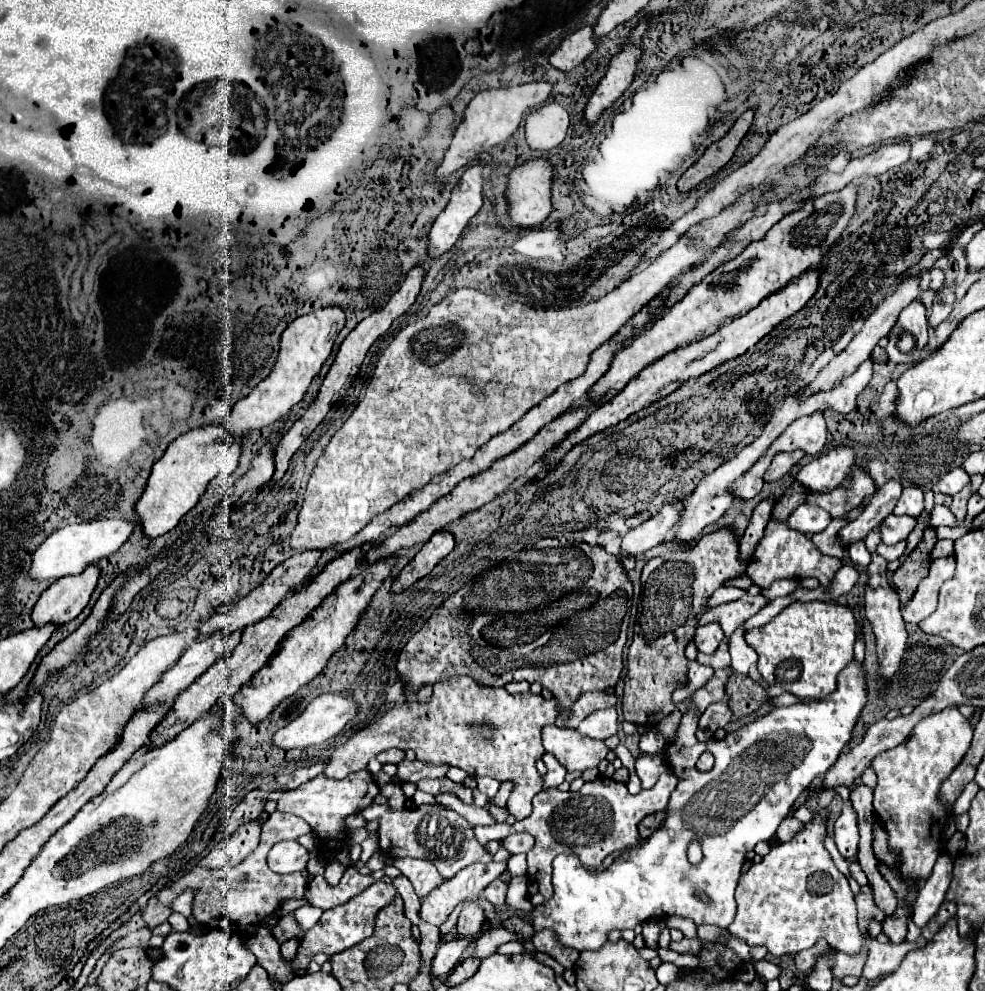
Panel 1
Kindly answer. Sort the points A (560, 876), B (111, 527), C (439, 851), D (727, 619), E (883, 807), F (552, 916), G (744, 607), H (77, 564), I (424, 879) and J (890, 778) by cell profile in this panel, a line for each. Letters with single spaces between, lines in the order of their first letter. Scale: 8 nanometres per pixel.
A F
B H
C
D G
E J
I

